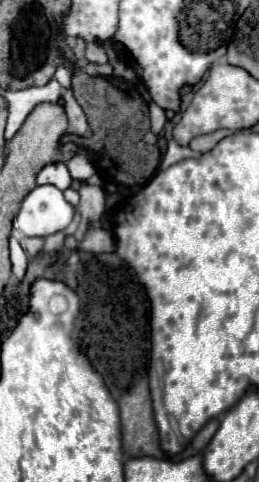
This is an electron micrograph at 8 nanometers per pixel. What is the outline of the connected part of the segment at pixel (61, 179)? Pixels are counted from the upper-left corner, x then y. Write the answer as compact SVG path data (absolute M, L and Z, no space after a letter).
M52 163L46 165L40 173L38 173L38 185L54 185L60 191L68 189L72 183L72 177L68 173L68 167L64 163Z

